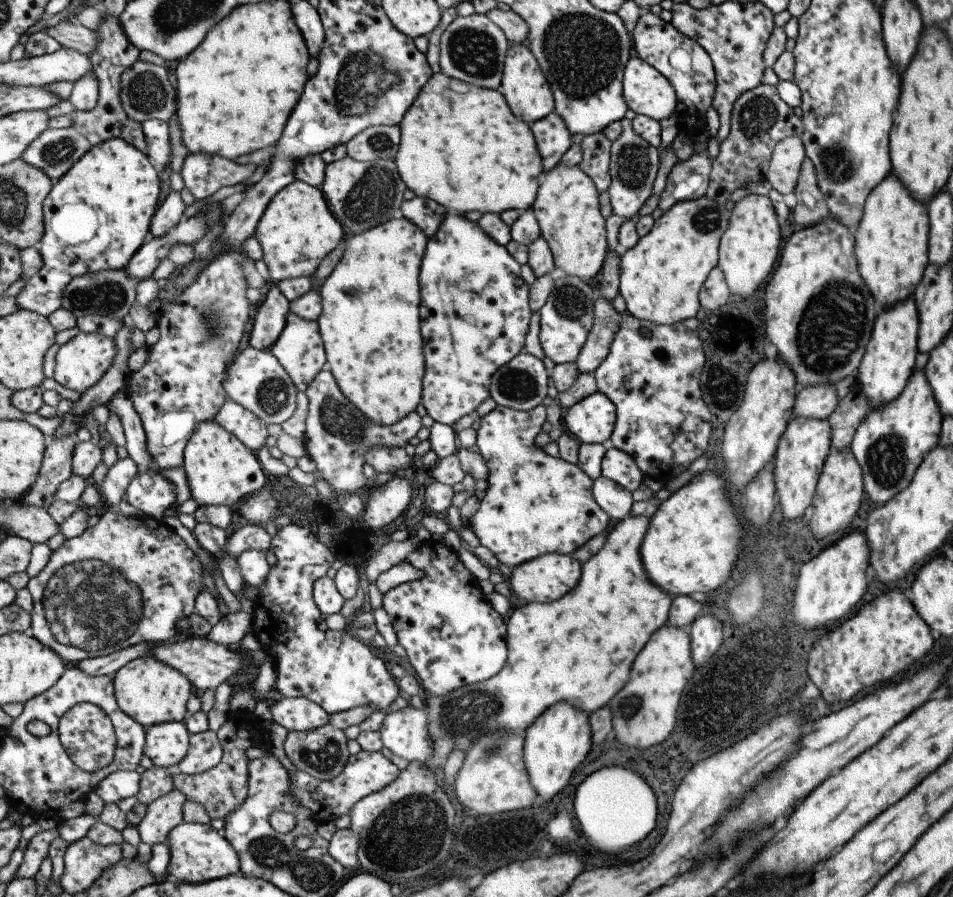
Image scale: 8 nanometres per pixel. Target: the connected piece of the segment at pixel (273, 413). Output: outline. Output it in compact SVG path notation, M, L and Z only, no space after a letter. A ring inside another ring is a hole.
M246 346L243 352L236 356L227 374L225 388L228 400L254 412L265 424L282 425L295 414L299 390L290 373L283 368L273 352Z

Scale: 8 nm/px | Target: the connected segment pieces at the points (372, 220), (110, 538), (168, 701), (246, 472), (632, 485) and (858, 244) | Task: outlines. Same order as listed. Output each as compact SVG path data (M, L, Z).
M353 157L328 164L323 192L331 201L335 214L349 231L349 236L374 229L388 220L403 217L403 203L408 186L394 160L358 161Z
M116 509L108 510L102 514L95 526L91 526L85 531L83 536L66 539L65 544L59 550L53 551L49 564L36 577L30 579L27 588L33 598L33 608L31 610L33 636L63 656L63 660L73 665L77 665L85 659L104 657L139 643L166 643L177 639L180 636L177 628L175 628L177 622L182 618L188 619L189 614L195 612L197 595L205 589L203 568L204 564L196 555L194 549L187 544L186 540L183 540L183 537L177 531L169 528L169 524L165 520L162 521L149 516L123 516Z
M147 655L131 661L113 675L119 706L146 729L168 722L185 721L192 697L191 681L179 669L165 664L157 657Z
M215 420L198 424L195 434L186 446L184 467L192 498L201 507L227 505L236 508L243 498L261 491L267 484L266 469L257 453Z
M610 445L602 462L602 476L631 492L642 483L644 478L628 454Z
M891 172L873 187L864 202L854 233L854 255L858 273L871 296L881 304L893 304L911 297L928 265L928 210L899 184Z

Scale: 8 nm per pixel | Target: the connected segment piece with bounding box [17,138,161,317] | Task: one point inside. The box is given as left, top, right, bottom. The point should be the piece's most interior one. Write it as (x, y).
(99, 215)

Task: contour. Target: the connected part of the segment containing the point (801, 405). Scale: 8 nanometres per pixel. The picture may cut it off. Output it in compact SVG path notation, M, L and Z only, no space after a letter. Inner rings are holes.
M814 384L796 392L792 414L805 418L826 419L837 403L834 384Z

